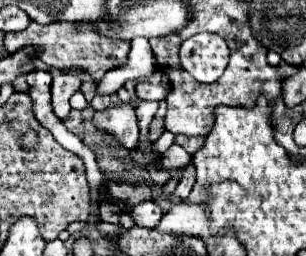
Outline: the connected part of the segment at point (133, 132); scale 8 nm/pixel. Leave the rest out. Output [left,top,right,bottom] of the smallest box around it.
[92,103,138,149]

